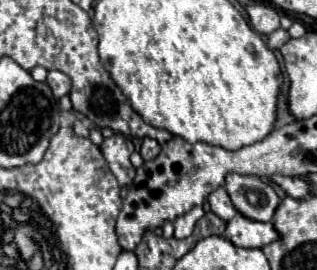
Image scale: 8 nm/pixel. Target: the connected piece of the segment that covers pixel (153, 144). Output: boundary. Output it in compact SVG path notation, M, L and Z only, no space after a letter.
M144 138L142 148L140 148L142 158L144 158L144 160L152 160L152 158L158 156L158 152L160 152L160 144L158 144L156 140L152 140L152 138Z

